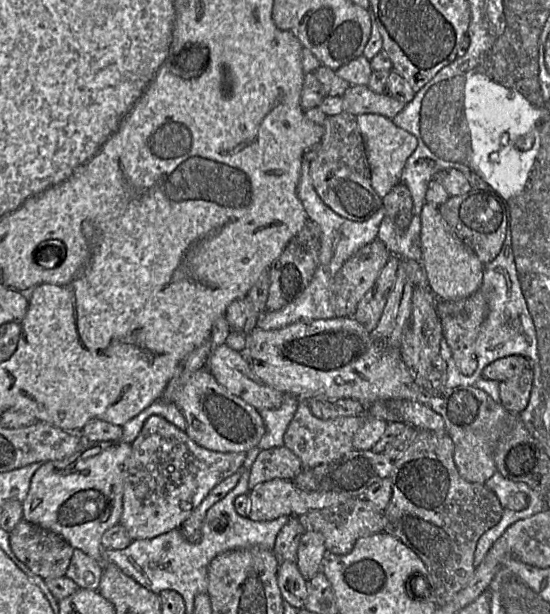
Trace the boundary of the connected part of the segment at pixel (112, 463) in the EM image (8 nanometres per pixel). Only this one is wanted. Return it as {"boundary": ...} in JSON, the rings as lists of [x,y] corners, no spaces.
{"boundary":[[[100,442],[85,445],[74,455],[44,463],[33,475],[29,492],[22,501],[23,519],[51,530],[63,537],[74,549],[102,562],[103,534],[119,524],[123,512],[122,468],[131,453],[129,443]]]}

